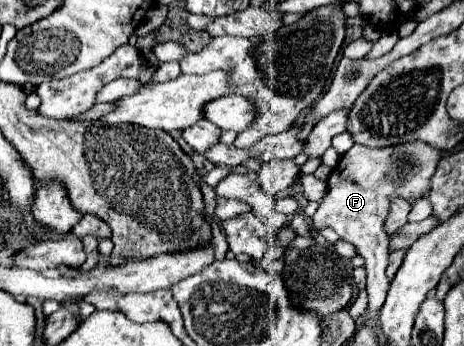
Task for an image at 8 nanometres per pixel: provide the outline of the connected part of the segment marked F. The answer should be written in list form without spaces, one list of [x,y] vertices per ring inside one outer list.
[[[415,141],[385,149],[371,149],[365,145],[353,145],[333,169],[329,177],[329,191],[319,205],[313,219],[313,229],[331,227],[343,241],[355,245],[357,255],[365,259],[367,271],[367,315],[371,319],[379,319],[381,305],[385,303],[389,291],[389,279],[385,275],[387,259],[389,259],[389,235],[383,229],[383,223],[389,213],[389,203],[393,197],[421,197],[431,187],[431,177],[435,173],[439,157],[439,149]]]

